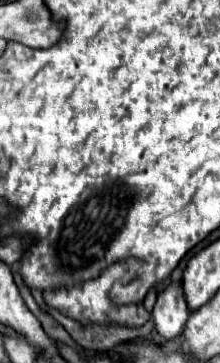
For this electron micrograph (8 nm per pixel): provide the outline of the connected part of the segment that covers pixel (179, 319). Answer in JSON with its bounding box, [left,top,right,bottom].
[151,284,189,342]

